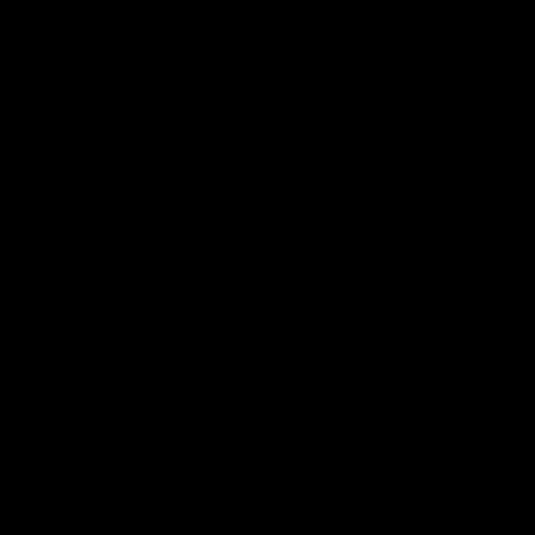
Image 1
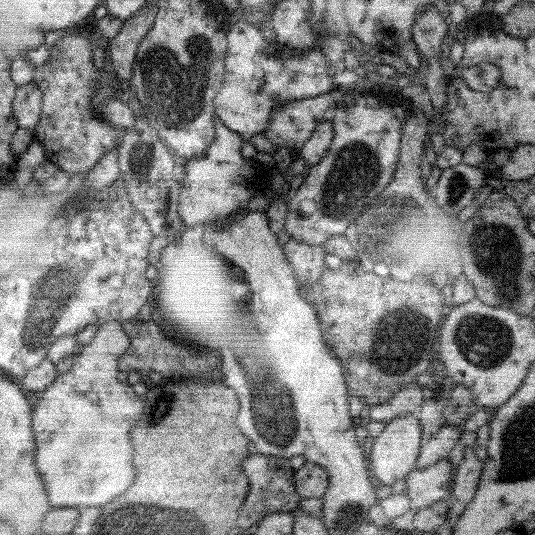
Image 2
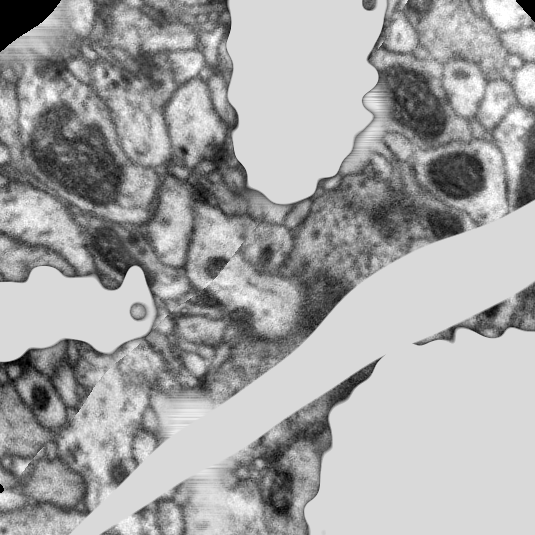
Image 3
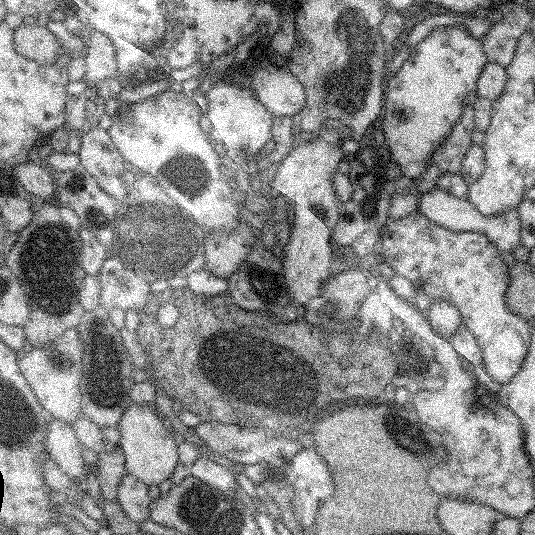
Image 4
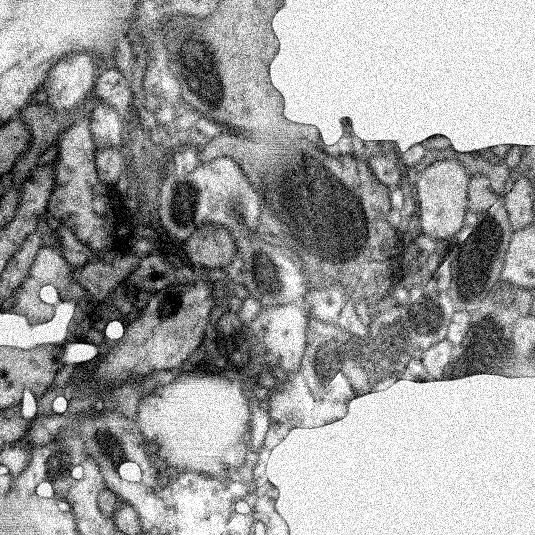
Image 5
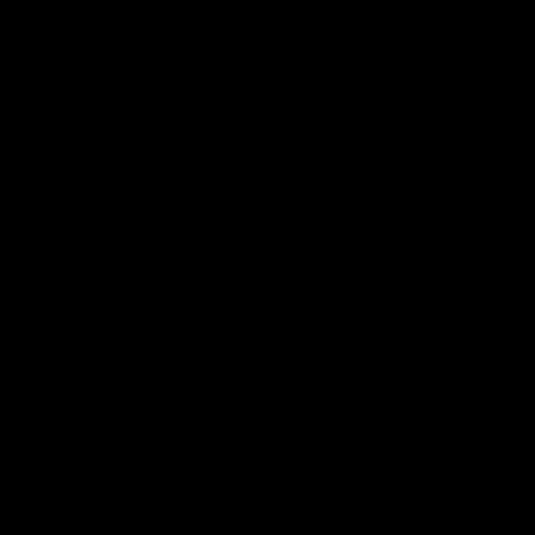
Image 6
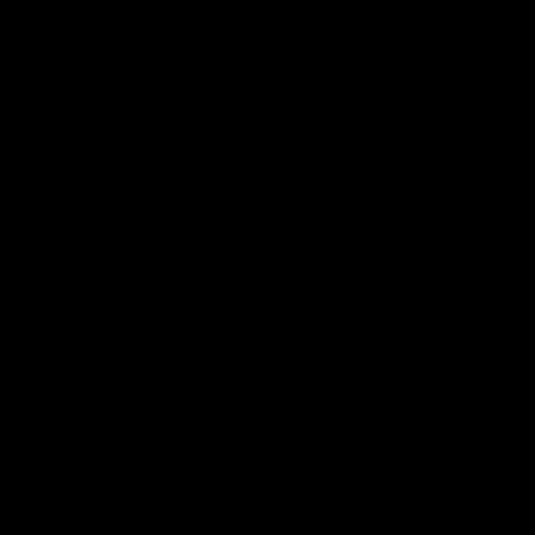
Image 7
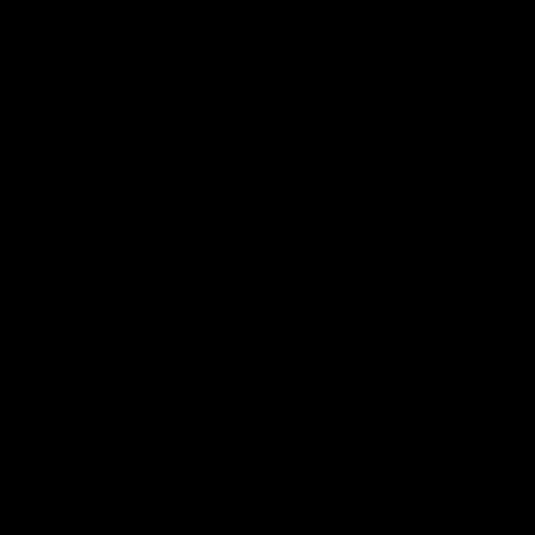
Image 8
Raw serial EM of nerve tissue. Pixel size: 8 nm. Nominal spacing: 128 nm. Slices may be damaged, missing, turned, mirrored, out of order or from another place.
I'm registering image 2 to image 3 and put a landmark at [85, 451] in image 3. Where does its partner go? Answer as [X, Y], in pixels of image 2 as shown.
[25, 296]

